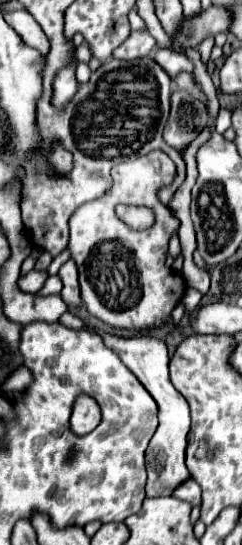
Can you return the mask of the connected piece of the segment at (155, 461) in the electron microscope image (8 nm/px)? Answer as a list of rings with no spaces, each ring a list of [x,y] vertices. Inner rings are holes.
[[[90,329],[102,337],[104,345],[110,347],[120,361],[138,377],[138,381],[146,387],[146,391],[154,397],[158,405],[158,429],[150,439],[146,449],[146,469],[148,469],[148,483],[146,483],[146,497],[170,497],[176,487],[180,487],[190,473],[184,463],[184,449],[186,449],[186,435],[190,429],[190,409],[186,399],[176,391],[168,375],[168,349],[166,343],[154,335],[134,335],[134,337],[118,337],[100,329]]]

